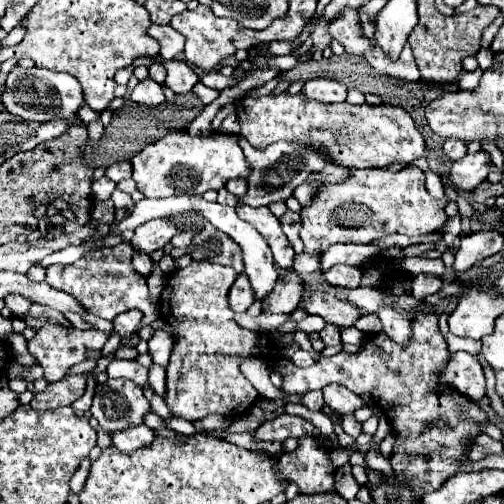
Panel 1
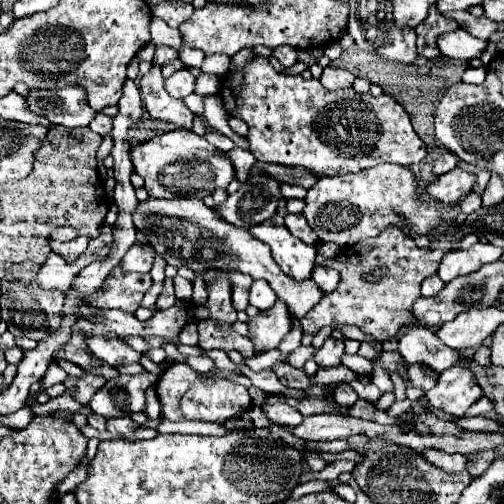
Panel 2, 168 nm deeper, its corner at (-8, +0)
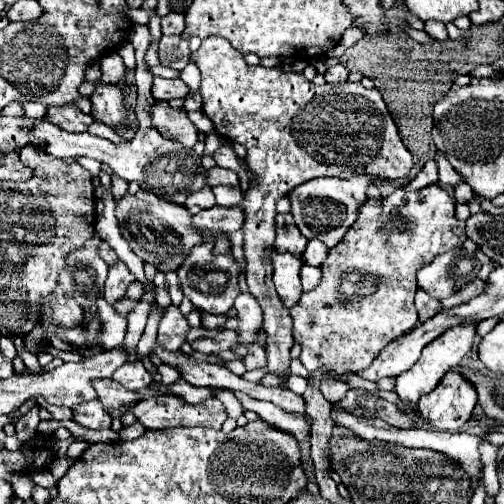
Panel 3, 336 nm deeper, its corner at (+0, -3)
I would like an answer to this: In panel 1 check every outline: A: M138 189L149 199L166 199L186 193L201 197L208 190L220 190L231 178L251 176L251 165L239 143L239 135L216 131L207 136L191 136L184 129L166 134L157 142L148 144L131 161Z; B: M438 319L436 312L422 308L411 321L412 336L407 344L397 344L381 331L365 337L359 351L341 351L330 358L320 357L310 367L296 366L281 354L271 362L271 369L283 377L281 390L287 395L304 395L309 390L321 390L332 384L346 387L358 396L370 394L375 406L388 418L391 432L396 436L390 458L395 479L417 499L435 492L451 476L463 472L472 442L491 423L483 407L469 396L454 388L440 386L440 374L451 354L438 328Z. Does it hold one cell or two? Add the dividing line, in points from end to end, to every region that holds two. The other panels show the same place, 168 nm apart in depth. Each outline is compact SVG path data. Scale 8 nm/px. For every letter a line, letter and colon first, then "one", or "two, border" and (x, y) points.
A: one
B: one

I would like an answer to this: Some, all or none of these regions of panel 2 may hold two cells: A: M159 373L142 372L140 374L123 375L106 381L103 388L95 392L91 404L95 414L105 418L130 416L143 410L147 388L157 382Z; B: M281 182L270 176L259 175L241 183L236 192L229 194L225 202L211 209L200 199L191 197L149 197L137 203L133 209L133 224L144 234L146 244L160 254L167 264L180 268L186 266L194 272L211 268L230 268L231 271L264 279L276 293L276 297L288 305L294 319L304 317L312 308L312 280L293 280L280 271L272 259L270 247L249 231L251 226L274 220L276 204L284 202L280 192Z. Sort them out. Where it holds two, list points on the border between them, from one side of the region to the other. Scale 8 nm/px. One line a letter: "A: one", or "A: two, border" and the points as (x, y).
A: one
B: two, border (215, 209), (225, 221), (248, 229)

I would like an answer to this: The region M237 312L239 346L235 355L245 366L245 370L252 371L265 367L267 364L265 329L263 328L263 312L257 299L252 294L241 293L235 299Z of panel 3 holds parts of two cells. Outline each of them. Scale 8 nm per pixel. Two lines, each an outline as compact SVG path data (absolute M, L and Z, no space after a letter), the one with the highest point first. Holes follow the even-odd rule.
M241 293L235 299L235 308L237 312L239 346L235 349L235 355L243 361L247 354L247 346L256 342L258 330L263 328L263 312L257 299L252 294Z
M264 328L258 330L256 342L251 343L251 345L247 346L247 354L246 356L244 356L244 360L242 362L245 366L245 370L248 371L265 367L265 364L267 364Z

